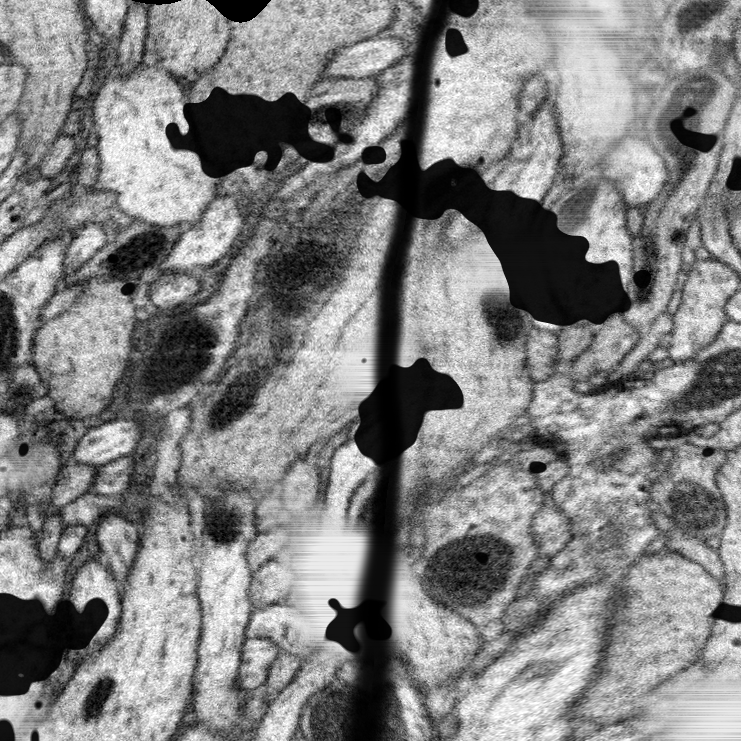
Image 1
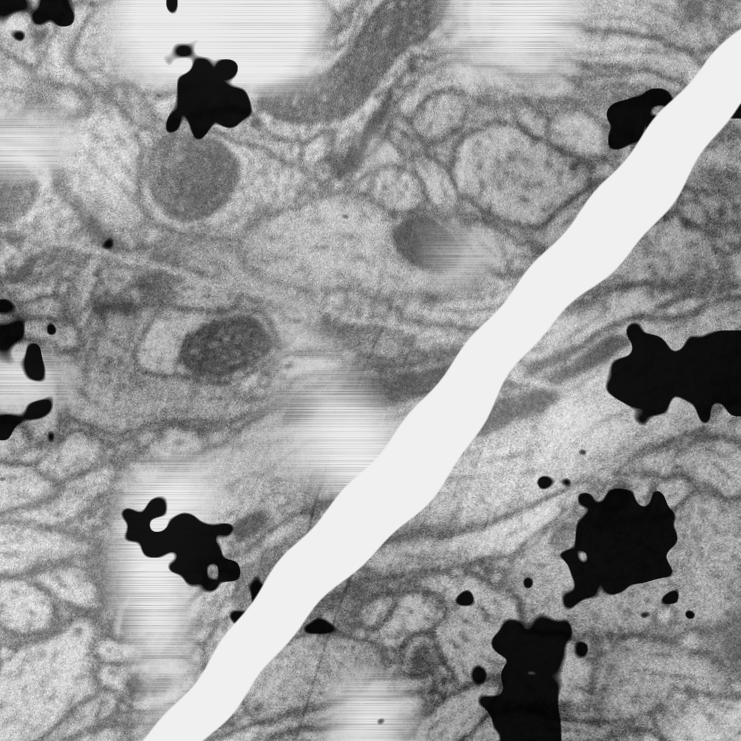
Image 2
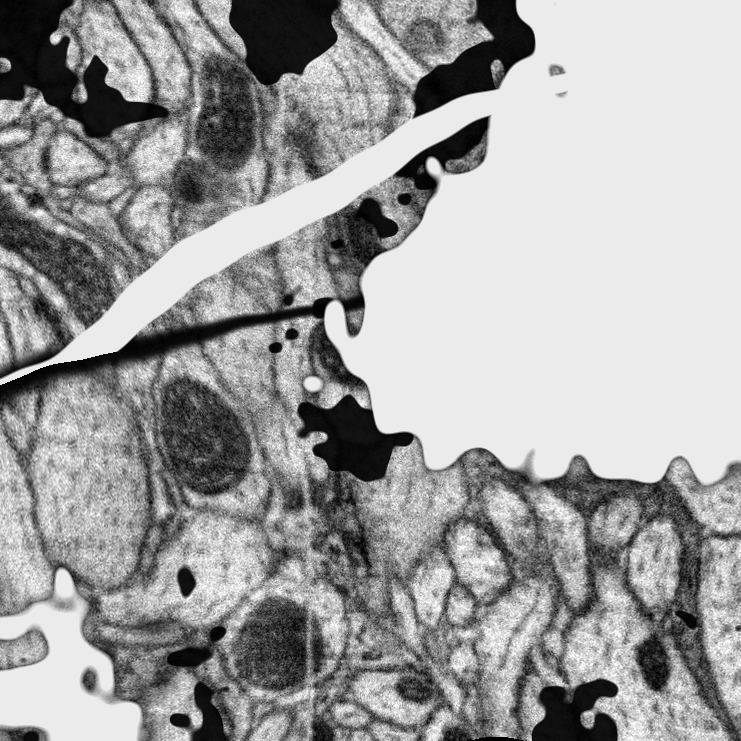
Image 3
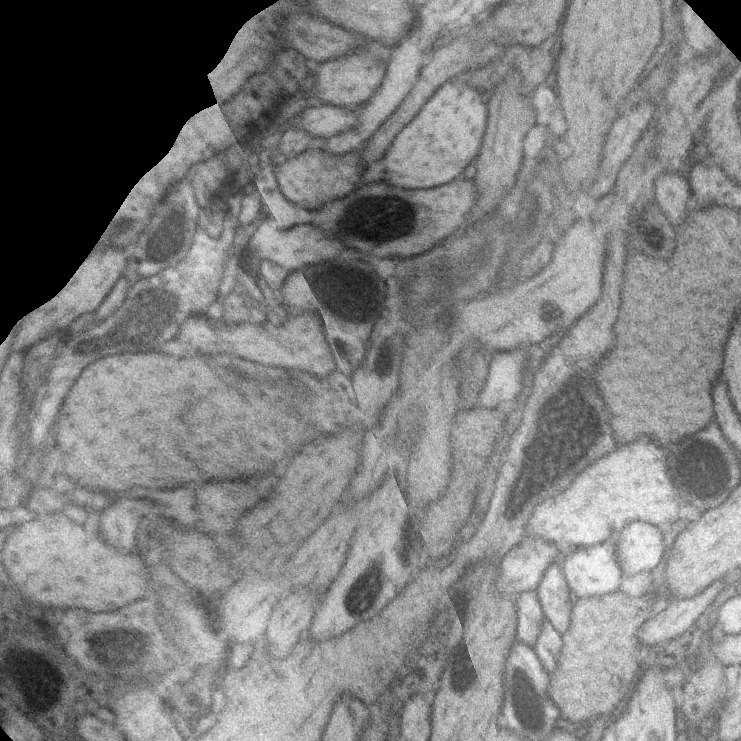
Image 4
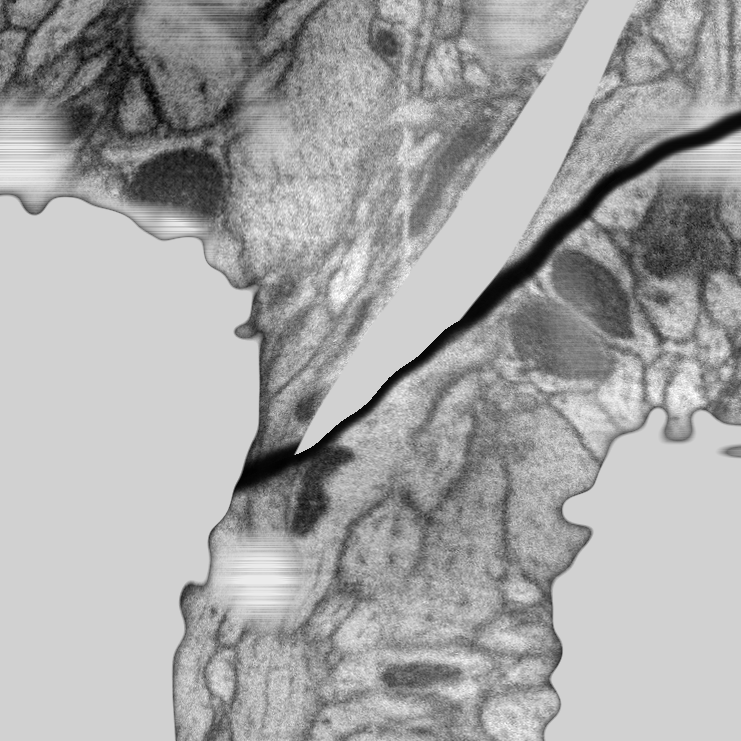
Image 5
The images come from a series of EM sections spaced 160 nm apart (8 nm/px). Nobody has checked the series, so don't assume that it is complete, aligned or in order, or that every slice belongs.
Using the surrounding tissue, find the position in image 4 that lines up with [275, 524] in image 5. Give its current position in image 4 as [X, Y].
[357, 647]

